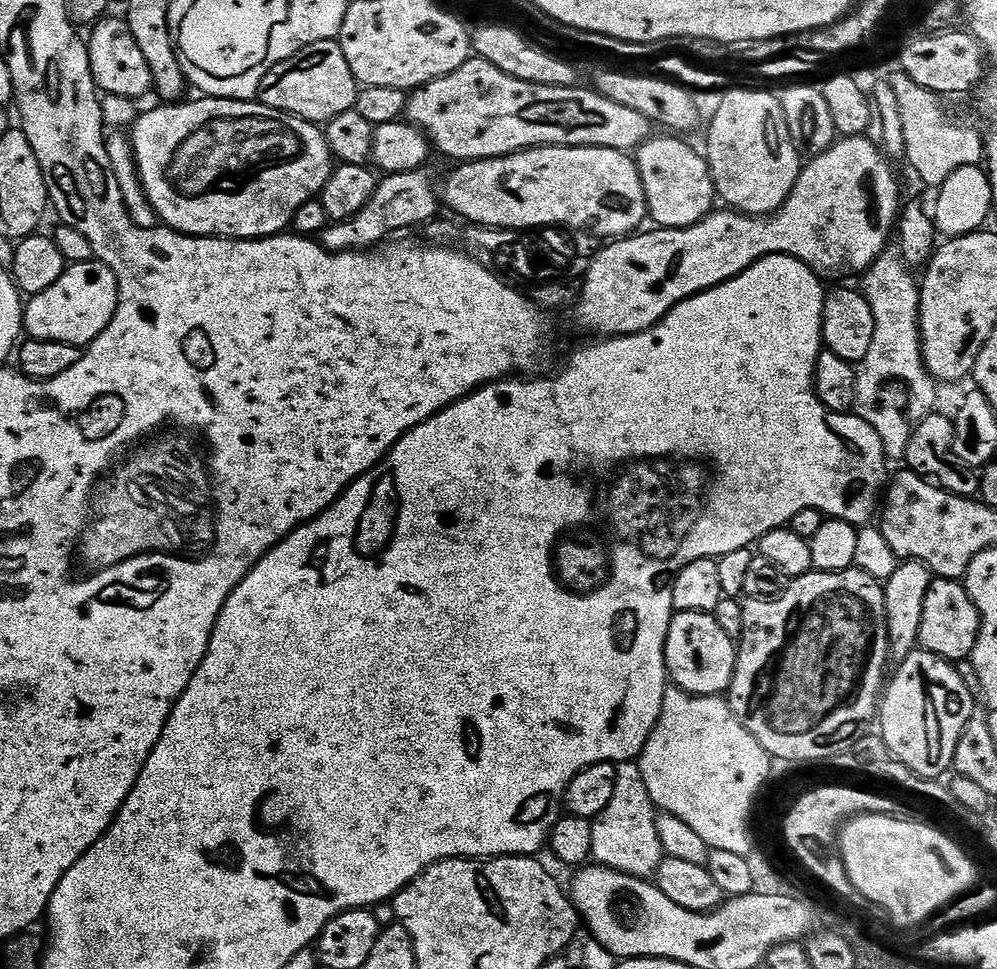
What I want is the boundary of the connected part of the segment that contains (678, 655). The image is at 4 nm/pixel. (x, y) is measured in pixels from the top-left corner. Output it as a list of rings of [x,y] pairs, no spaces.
[[[678,612],[673,615],[672,621],[668,624],[668,637],[666,638],[666,646],[664,647],[664,661],[668,667],[668,675],[671,683],[684,692],[689,692],[695,696],[724,696],[728,691],[728,687],[732,684],[732,679],[734,678],[737,651],[737,641],[732,640],[730,638],[730,634],[726,634],[726,630],[722,630],[722,626],[718,626],[716,617],[711,612]]]

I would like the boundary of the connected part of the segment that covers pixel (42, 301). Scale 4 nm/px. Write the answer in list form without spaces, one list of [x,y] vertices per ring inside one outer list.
[[[95,258],[81,264],[68,264],[62,278],[58,278],[58,282],[54,282],[54,286],[50,286],[50,290],[42,290],[42,294],[31,297],[25,303],[24,332],[34,340],[87,346],[98,338],[98,334],[102,334],[102,330],[106,330],[106,326],[110,326],[119,304],[120,287],[114,270],[110,270],[110,266],[100,263]]]

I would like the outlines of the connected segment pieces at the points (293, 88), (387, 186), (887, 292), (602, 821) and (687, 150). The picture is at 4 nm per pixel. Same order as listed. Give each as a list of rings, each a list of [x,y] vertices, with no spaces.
[[[339,39],[319,40],[286,62],[275,64],[270,74],[262,78],[258,100],[279,112],[289,112],[314,125],[324,126],[338,118],[338,114],[355,109],[357,91],[356,75],[350,70],[350,62],[346,62],[346,54],[342,54]]]
[[[427,167],[410,170],[402,174],[387,174],[377,183],[374,194],[358,214],[349,220],[329,223],[320,233],[319,243],[328,252],[354,252],[357,250],[372,250],[383,245],[395,232],[403,228],[427,226],[437,219],[436,200],[438,204],[438,188],[432,185],[432,176]]]
[[[896,246],[889,247],[863,273],[862,291],[874,314],[874,339],[866,358],[856,369],[855,415],[864,419],[882,438],[882,450],[889,461],[904,460],[914,430],[933,411],[936,404],[937,381],[924,365],[920,350],[920,290],[918,280],[911,276]]]
[[[619,761],[616,764],[614,795],[602,814],[593,819],[593,861],[604,868],[637,876],[640,879],[653,877],[664,857],[664,848],[658,838],[658,812],[649,790],[642,780],[637,761]]]
[[[672,134],[653,135],[635,149],[634,159],[648,203],[648,216],[653,225],[662,228],[689,228],[705,220],[713,211],[718,197],[708,161],[687,144],[687,139]]]

